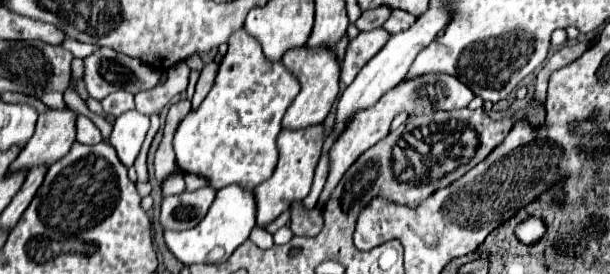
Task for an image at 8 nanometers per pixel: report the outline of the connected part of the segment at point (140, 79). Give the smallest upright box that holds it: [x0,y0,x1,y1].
[82,47,160,101]

